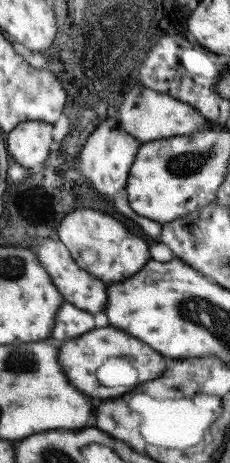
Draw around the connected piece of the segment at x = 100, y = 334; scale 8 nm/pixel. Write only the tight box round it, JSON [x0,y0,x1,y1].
[58,327,164,397]

